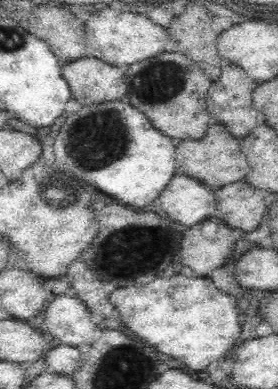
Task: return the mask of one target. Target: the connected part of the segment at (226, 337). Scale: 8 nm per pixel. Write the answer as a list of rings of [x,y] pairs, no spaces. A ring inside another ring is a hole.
[[[173,275],[169,279],[157,277],[145,287],[118,287],[110,294],[110,300],[120,313],[119,321],[123,321],[134,335],[145,339],[157,351],[165,355],[173,355],[175,359],[185,361],[191,369],[202,371],[211,361],[223,357],[239,341],[239,333],[241,333],[241,327],[237,323],[239,313],[231,297],[219,293],[213,283],[209,276],[197,276],[193,279],[183,275]]]

